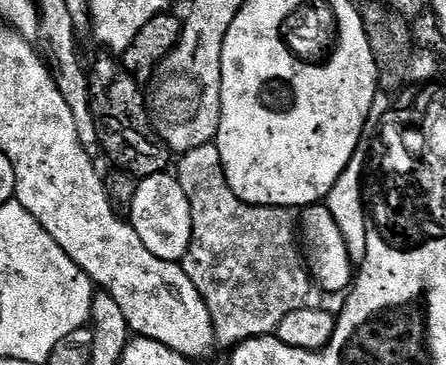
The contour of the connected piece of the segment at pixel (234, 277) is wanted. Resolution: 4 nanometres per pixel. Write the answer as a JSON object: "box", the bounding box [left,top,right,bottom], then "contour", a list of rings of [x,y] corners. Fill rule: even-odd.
{"box":[176,143,312,347],"contour":[[[211,143],[209,145],[201,145],[195,149],[189,149],[187,153],[181,154],[177,160],[178,169],[176,168],[176,176],[180,187],[184,187],[184,195],[188,195],[188,203],[192,211],[190,246],[180,264],[182,270],[188,275],[188,279],[192,279],[196,291],[202,296],[204,303],[208,307],[210,318],[214,324],[215,342],[219,346],[227,345],[227,347],[233,347],[242,344],[243,341],[251,341],[254,337],[271,336],[277,330],[280,319],[284,319],[284,315],[290,315],[292,311],[303,308],[309,302],[306,300],[310,297],[310,285],[312,289],[312,277],[304,260],[303,250],[300,248],[299,234],[296,232],[295,214],[289,209],[277,209],[271,205],[249,205],[241,201],[232,191],[232,187],[228,187],[228,179],[222,170],[222,160],[220,159],[220,151],[217,144]]]}

